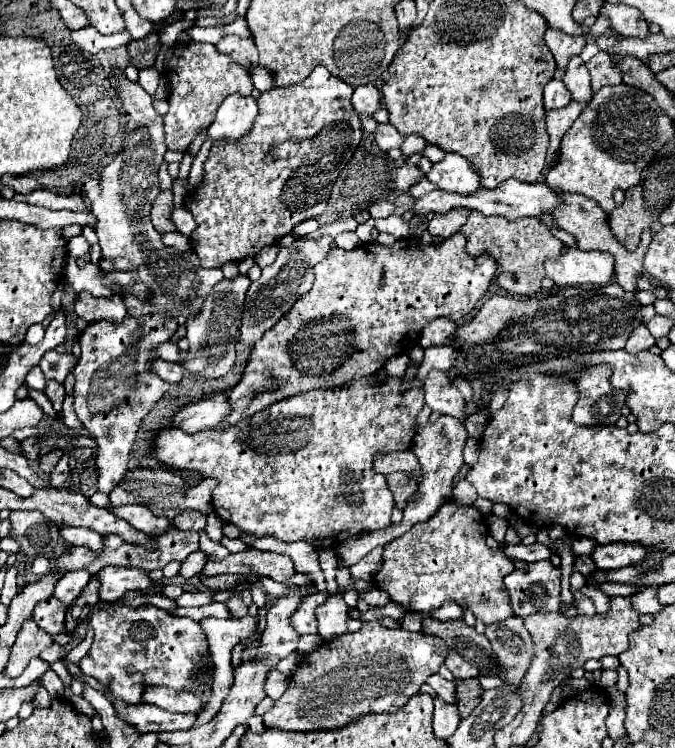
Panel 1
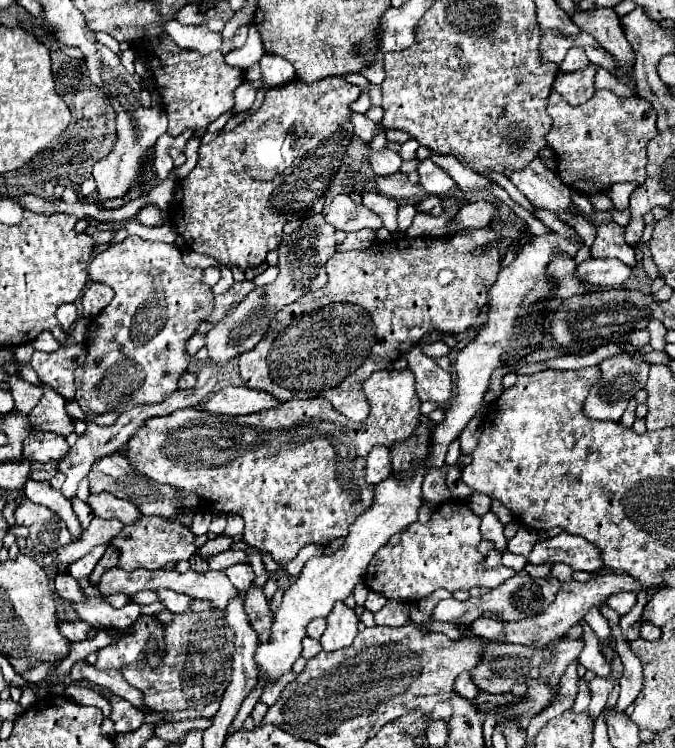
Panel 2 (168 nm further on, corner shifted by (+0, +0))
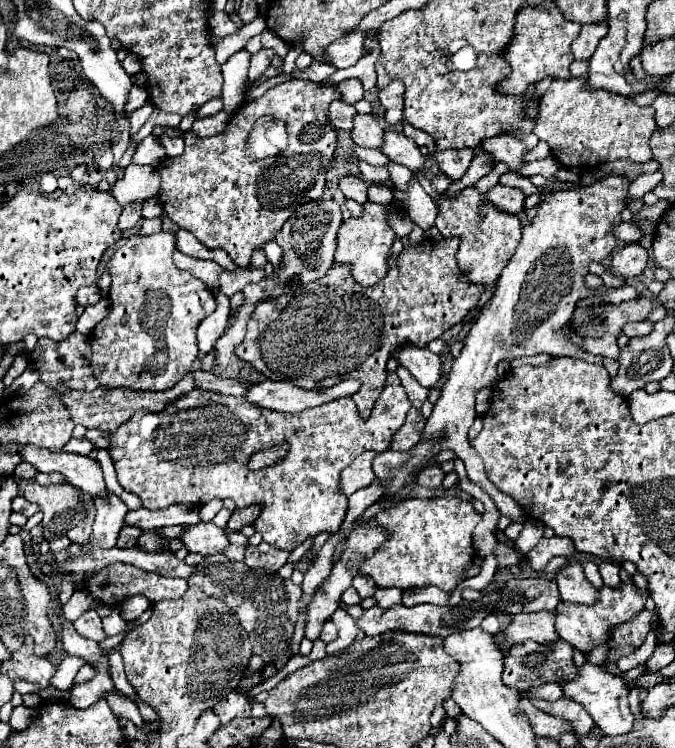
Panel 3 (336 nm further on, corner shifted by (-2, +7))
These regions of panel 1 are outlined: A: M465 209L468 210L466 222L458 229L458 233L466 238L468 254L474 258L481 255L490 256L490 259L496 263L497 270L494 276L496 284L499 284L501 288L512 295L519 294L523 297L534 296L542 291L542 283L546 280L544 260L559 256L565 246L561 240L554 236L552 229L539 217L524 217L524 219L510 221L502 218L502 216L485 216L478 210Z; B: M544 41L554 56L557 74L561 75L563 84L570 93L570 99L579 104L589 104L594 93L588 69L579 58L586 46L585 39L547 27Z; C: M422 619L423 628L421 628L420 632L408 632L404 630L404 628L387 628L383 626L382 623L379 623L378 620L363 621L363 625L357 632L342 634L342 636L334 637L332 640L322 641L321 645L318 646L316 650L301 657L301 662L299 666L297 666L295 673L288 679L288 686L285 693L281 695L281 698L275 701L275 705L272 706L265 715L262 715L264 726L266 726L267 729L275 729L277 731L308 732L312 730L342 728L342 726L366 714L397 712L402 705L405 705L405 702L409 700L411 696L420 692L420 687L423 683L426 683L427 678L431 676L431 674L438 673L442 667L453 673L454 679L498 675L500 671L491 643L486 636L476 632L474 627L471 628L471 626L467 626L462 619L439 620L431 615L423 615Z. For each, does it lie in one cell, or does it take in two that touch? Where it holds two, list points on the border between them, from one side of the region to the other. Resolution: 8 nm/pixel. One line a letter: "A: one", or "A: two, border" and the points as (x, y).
A: one
B: two, border (578, 56), (575, 55), (560, 74)
C: two, border (420, 631), (436, 635), (444, 643), (447, 653), (443, 666)

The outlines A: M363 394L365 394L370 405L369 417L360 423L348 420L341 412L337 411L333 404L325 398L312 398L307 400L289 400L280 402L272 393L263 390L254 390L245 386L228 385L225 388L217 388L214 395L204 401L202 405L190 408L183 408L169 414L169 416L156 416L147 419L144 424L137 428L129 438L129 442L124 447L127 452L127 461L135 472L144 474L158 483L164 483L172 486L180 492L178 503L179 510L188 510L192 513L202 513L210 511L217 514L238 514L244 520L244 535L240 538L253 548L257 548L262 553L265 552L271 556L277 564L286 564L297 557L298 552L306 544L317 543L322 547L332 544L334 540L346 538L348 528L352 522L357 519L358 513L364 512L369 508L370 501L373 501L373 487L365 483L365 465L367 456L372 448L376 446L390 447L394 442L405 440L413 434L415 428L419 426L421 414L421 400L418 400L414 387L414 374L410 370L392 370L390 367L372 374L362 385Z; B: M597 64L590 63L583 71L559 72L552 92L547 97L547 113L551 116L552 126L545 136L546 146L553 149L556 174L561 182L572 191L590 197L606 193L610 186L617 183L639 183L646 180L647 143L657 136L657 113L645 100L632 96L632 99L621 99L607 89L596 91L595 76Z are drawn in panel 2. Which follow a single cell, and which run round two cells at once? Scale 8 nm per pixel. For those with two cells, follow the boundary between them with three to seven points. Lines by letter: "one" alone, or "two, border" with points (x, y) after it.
A: two, border (280, 402), (268, 410), (236, 415), (211, 412), (202, 405)
B: two, border (552, 91), (557, 91), (571, 105), (583, 103), (596, 91)

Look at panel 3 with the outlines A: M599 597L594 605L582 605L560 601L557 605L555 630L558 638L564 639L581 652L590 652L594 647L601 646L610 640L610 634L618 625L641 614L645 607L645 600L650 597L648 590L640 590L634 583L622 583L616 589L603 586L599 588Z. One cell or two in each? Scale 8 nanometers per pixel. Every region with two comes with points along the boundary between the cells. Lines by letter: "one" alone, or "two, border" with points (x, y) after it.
A: one

